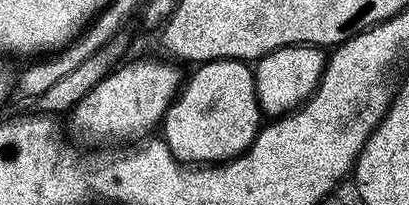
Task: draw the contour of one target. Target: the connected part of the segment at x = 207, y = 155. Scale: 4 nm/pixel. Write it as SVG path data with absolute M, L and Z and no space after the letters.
M220 58L216 62L206 62L195 67L192 75L187 75L175 102L164 113L162 137L168 143L170 152L180 164L219 164L231 162L243 154L260 133L262 111L256 102L256 75L247 61L234 58Z

